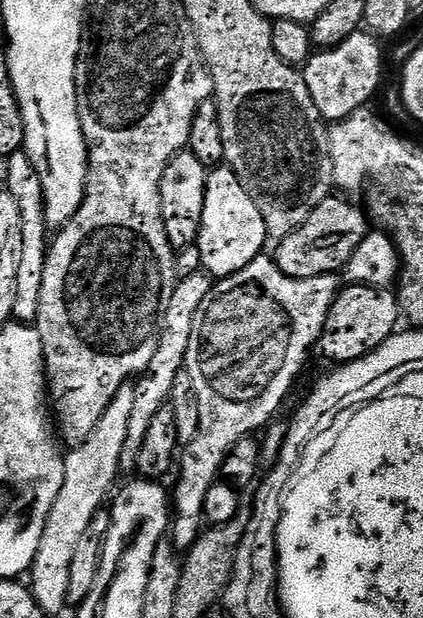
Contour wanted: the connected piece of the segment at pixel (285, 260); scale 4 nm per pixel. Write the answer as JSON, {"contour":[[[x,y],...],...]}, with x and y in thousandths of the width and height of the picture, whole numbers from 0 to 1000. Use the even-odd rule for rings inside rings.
{"contour":[[[778,319],[723,351],[723,358],[695,377],[650,395],[648,417],[657,435],[676,442],[676,448],[721,451],[811,440],[813,432],[837,416],[837,403],[856,396],[863,380],[875,372],[875,364],[861,358],[849,338],[813,322]]]}

